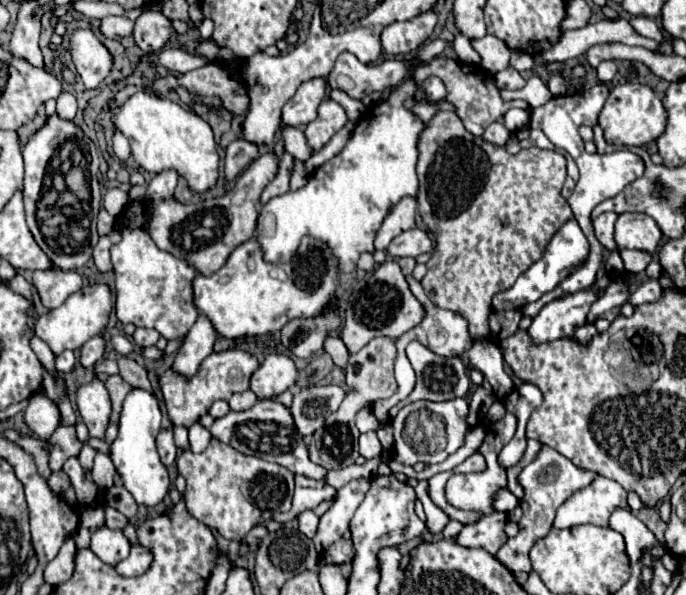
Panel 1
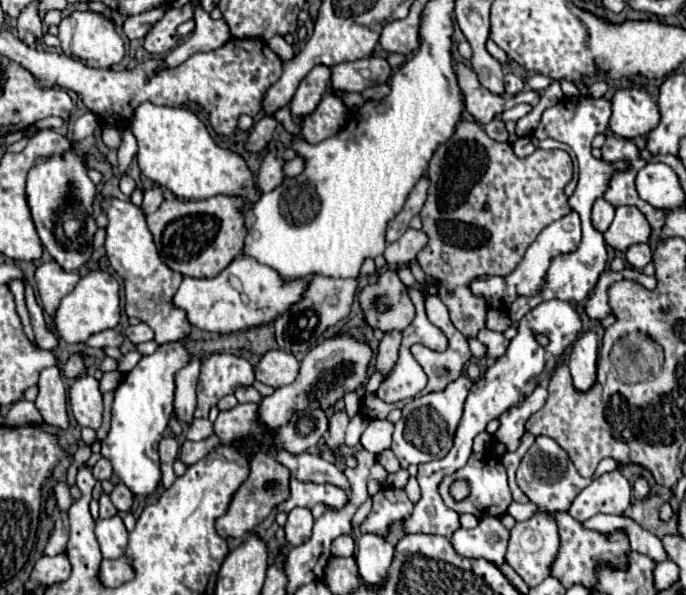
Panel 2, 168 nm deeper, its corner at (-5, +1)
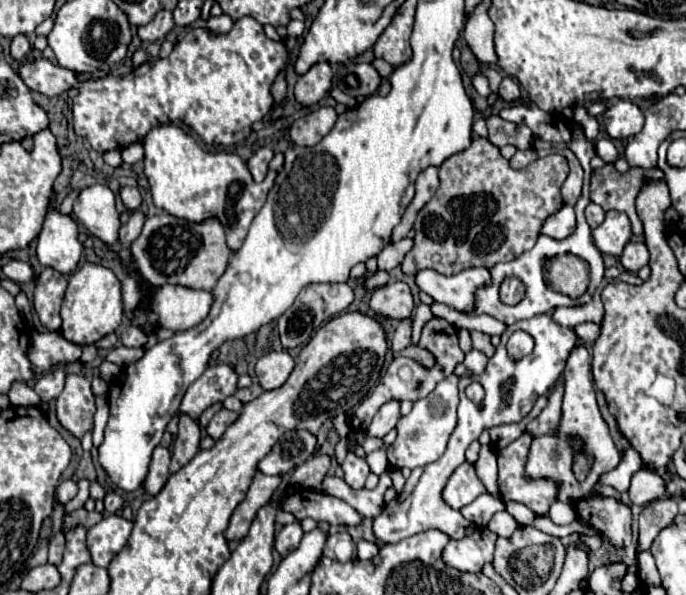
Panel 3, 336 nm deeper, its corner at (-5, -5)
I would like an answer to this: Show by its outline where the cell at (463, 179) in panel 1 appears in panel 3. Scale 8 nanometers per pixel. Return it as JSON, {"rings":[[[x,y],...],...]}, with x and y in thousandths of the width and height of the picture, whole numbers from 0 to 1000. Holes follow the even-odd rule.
{"rings":[[[690,230],[684,250],[663,257],[640,277],[643,311],[605,368],[605,415],[590,429],[590,462],[634,452],[663,462],[684,449],[716,452],[771,422],[797,365],[821,345],[818,311],[829,294],[821,261],[797,261],[762,284],[748,284],[727,250],[704,230]]]}

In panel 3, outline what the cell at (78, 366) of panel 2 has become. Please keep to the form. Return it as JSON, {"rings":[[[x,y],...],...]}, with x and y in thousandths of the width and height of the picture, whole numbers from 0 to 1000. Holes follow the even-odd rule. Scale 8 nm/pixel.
{"rings":[[[80,617],[54,637],[48,654],[63,674],[77,674],[95,650],[95,634],[98,634],[98,624],[92,617]]]}

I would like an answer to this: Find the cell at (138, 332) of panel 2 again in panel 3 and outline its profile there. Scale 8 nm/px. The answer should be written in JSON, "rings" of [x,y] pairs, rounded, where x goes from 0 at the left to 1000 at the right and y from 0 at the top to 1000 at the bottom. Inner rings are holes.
{"rings":[[[191,546],[176,560],[176,573],[182,583],[208,583],[214,576],[214,563],[203,550]]]}

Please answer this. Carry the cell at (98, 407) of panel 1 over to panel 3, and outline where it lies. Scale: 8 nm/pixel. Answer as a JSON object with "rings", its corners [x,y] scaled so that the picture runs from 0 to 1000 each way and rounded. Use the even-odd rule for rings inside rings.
{"rings":[[[101,627],[95,654],[83,667],[86,711],[118,738],[121,728],[136,721],[136,697],[138,697],[138,664],[133,654],[133,640],[121,630]]]}

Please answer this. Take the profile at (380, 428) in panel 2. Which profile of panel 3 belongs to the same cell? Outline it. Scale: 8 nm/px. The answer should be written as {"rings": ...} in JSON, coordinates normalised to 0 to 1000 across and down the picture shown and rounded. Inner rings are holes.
{"rings":[[[567,674],[561,677],[552,694],[547,697],[547,704],[541,708],[538,721],[532,724],[535,734],[550,734],[558,738],[570,721],[576,721],[576,711],[582,704],[582,674]]]}

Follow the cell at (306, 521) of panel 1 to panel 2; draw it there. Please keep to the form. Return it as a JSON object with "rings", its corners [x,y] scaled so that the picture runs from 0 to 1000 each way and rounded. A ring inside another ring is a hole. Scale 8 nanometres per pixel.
{"rings":[[[445,852],[424,855],[424,862],[418,866],[418,879],[413,882],[418,913],[424,919],[445,913],[456,892],[456,879],[459,879],[459,872],[450,855],[445,855]]]}

